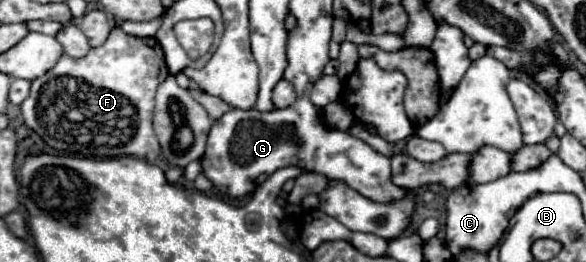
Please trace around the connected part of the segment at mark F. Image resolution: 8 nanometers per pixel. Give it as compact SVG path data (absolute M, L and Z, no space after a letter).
M115 27L107 41L93 47L85 57L73 59L61 55L57 65L49 69L43 77L31 81L31 93L21 103L21 115L29 129L33 129L49 147L83 157L121 157L133 155L145 161L155 161L161 153L159 141L153 131L153 107L155 91L159 83L167 79L167 65L163 61L163 51L153 37L131 37L123 29Z

